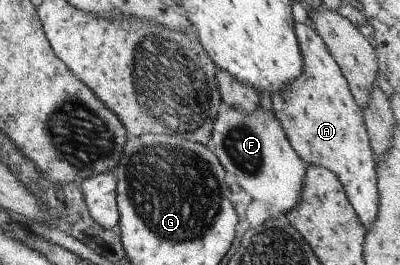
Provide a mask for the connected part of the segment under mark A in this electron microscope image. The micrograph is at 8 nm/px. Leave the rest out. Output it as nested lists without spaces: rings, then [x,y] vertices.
[[[293,22],[293,31],[301,52],[303,69],[301,75],[293,78],[293,81],[285,86],[285,89],[274,91],[269,96],[273,114],[281,124],[290,146],[306,165],[323,166],[338,177],[350,206],[352,206],[361,225],[366,230],[376,216],[378,197],[375,177],[376,160],[371,151],[363,123],[362,108],[356,104],[354,97],[350,94],[346,79],[342,76],[338,65],[328,54],[322,39],[311,25],[308,22]]]

